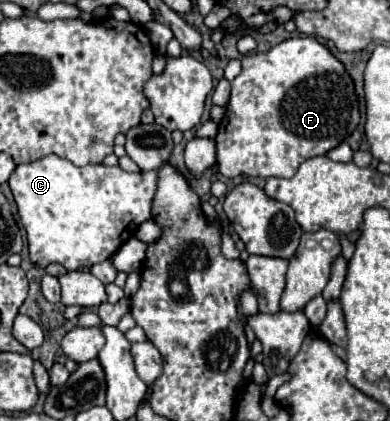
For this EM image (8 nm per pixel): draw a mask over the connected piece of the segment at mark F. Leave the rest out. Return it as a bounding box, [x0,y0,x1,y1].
[216,36,358,178]

